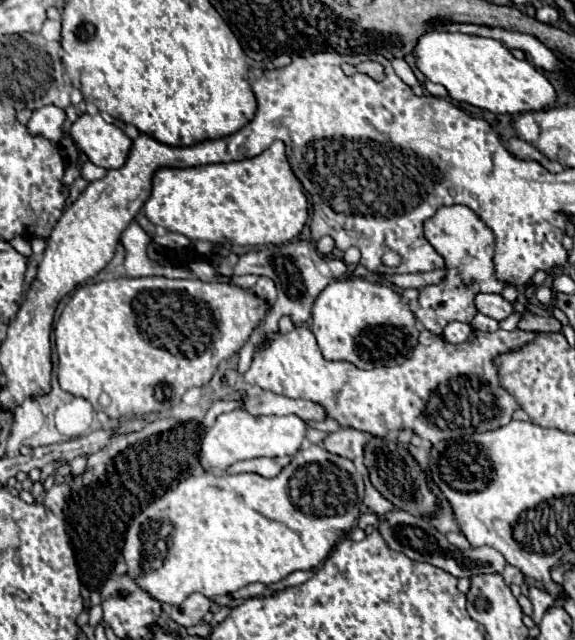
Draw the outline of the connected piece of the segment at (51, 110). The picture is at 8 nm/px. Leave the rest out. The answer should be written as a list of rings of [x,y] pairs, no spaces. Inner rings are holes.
[[[44,105],[34,111],[34,115],[26,127],[32,135],[40,135],[40,137],[46,137],[56,143],[62,139],[64,121],[66,121],[64,109],[60,109],[56,105]]]

